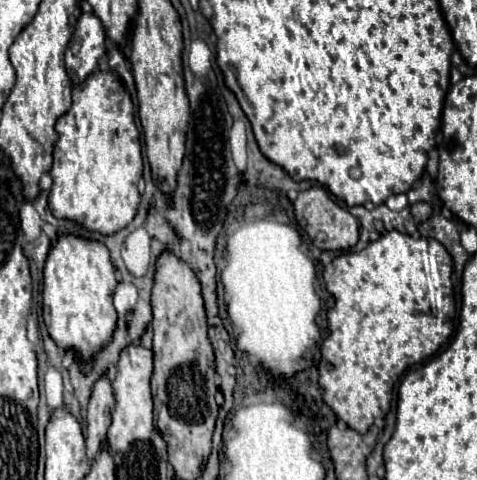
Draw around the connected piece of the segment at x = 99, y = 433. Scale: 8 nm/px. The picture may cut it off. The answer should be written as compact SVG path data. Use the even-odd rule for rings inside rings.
M107 372L99 376L99 380L93 386L91 400L87 406L87 456L89 460L95 458L99 452L99 446L107 434L107 428L111 424L111 410L113 410L113 390L111 390L111 380Z

